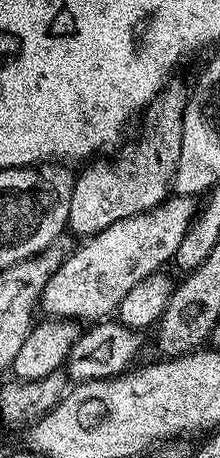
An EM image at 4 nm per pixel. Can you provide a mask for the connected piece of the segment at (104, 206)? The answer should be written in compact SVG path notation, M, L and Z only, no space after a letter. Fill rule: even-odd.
M169 82L148 104L144 136L141 137L140 143L134 144L125 153L124 159L118 160L117 163L89 162L89 167L81 175L75 176L68 214L69 232L73 231L74 234L80 235L79 237L96 235L102 229L114 225L114 221L140 215L143 211L153 211L159 203L169 198L172 178L176 175L182 153L184 110L190 94L187 86L184 88L176 82Z

